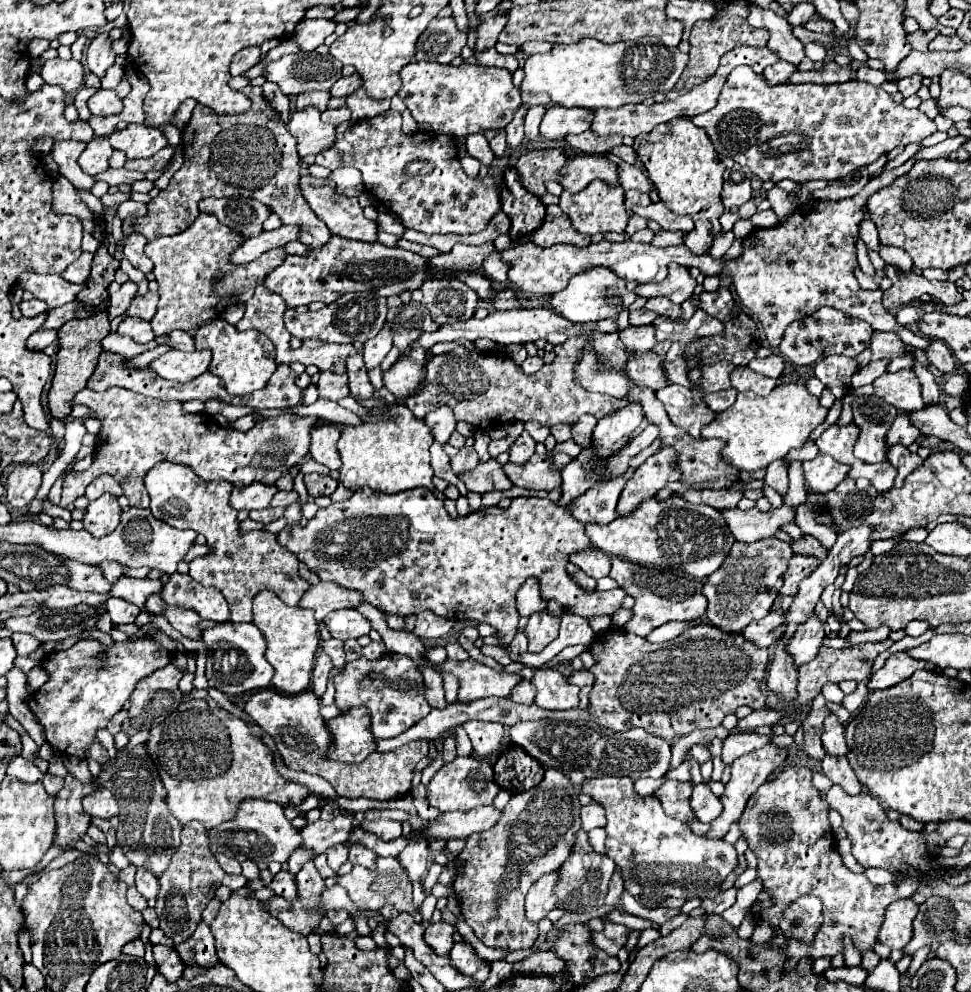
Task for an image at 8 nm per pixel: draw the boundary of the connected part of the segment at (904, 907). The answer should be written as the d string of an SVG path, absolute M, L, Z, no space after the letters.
M900 899L892 903L884 915L878 941L892 949L902 949L912 939L912 921L916 913L918 905L912 899Z

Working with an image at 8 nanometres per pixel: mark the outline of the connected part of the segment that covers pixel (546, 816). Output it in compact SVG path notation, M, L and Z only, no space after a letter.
M546 769L544 779L536 787L510 797L508 805L502 809L496 827L478 835L470 835L466 839L464 851L456 857L454 891L460 897L460 909L466 923L484 945L510 951L530 949L534 945L534 941L538 939L538 927L534 923L528 923L524 917L524 897L528 889L536 883L536 879L556 871L566 861L578 829L580 801L576 793L568 795L568 777L560 769Z

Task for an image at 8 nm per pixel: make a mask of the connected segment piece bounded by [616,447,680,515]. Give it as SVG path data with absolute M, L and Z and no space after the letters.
M664 447L664 449L660 449L658 453L654 453L652 457L648 457L648 459L636 469L634 477L628 479L628 483L626 483L626 487L624 487L622 495L620 495L620 501L618 501L618 509L616 509L618 515L630 515L630 513L636 509L638 503L642 503L644 499L656 495L656 493L664 487L666 481L680 481L680 469L674 465L674 461L676 461L676 453L672 451L672 447Z

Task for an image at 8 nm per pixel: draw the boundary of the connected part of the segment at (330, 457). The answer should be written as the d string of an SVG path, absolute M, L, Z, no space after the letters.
M320 425L312 431L310 455L314 461L326 465L328 469L340 467L340 455L336 449L336 441L340 439L340 429L336 425Z

